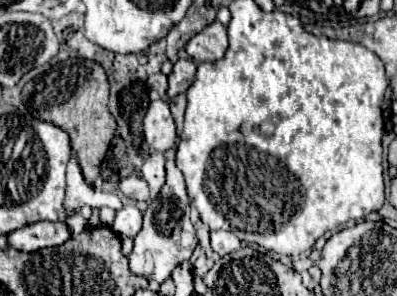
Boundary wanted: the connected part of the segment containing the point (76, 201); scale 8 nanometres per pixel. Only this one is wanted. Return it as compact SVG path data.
M71 156L71 162L67 166L67 198L65 198L65 208L69 212L75 212L81 206L91 206L91 208L103 208L103 206L111 206L115 210L123 208L123 202L119 200L117 194L97 194L83 178L81 168L75 160L75 156Z

